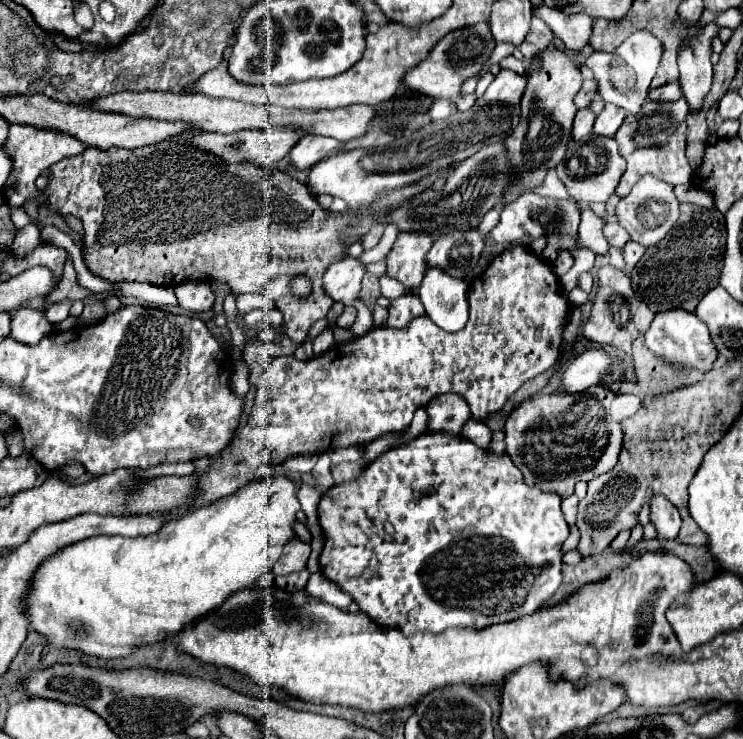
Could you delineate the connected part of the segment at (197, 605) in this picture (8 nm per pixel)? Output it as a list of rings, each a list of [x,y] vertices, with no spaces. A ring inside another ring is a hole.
[[[270,476],[270,478],[254,480],[254,482],[246,484],[246,486],[242,486],[240,490],[236,490],[232,496],[226,496],[226,498],[220,498],[220,500],[208,504],[208,506],[196,508],[196,510],[184,514],[182,518],[174,518],[174,520],[170,520],[168,524],[164,524],[154,534],[136,536],[136,538],[124,538],[124,536],[92,536],[90,540],[82,540],[82,542],[76,542],[76,544],[70,544],[70,546],[62,548],[60,552],[56,552],[56,556],[48,558],[38,568],[38,572],[36,572],[34,580],[32,580],[32,588],[30,588],[32,592],[28,592],[28,598],[26,598],[26,606],[28,606],[28,614],[30,614],[30,626],[36,632],[40,632],[42,636],[46,636],[58,648],[74,648],[74,650],[82,650],[84,654],[100,656],[100,658],[128,656],[138,646],[162,642],[164,636],[180,632],[194,618],[198,618],[198,616],[202,616],[202,614],[218,608],[220,602],[224,602],[230,594],[256,584],[258,578],[274,566],[274,562],[278,560],[284,544],[288,540],[292,540],[292,536],[296,536],[294,530],[292,530],[292,526],[296,522],[296,512],[300,510],[298,490],[300,490],[300,486],[292,478],[288,478],[288,476]]]

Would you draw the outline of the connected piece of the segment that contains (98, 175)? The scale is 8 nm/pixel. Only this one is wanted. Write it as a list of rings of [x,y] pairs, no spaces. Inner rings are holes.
[[[182,132],[158,144],[134,150],[102,150],[90,146],[78,156],[68,156],[50,168],[48,186],[42,190],[46,196],[44,206],[60,216],[76,216],[82,220],[82,258],[94,276],[110,282],[150,282],[160,286],[174,286],[184,280],[224,282],[234,294],[272,294],[276,308],[284,314],[286,336],[298,344],[304,342],[314,322],[326,318],[334,304],[322,286],[322,276],[328,266],[340,262],[350,248],[342,238],[348,228],[366,218],[386,220],[396,208],[432,188],[438,178],[446,180],[458,166],[450,164],[448,168],[436,170],[414,184],[388,190],[368,206],[330,212],[322,208],[310,190],[294,176],[280,170],[224,164],[222,160],[216,160],[216,156],[200,152],[200,148],[192,148],[192,144],[186,142],[188,138],[192,138],[192,132]],[[294,274],[304,274],[312,280],[312,294],[306,300],[298,300],[290,294],[288,282]]]

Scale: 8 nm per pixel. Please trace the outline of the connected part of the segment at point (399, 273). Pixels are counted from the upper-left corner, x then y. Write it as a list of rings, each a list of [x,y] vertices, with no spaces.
[[[400,232],[386,256],[386,274],[406,288],[418,288],[428,264],[424,264],[434,238],[428,232]]]

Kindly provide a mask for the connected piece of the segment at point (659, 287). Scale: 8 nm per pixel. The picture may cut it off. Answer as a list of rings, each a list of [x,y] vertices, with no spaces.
[[[694,204],[680,206],[680,220],[668,232],[664,240],[648,248],[646,254],[632,270],[632,280],[640,300],[652,310],[684,308],[694,312],[698,300],[718,286],[718,276],[722,272],[722,254],[726,246],[726,224],[724,214],[710,208],[700,208]]]

